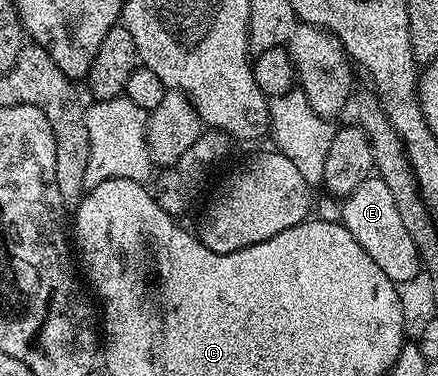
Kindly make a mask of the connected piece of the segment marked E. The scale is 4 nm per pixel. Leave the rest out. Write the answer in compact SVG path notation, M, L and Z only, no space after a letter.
M370 176L363 184L359 184L359 188L348 194L340 206L341 225L351 232L351 236L355 236L355 240L359 240L359 248L363 248L363 252L367 252L367 256L371 256L371 260L375 260L375 264L387 272L392 282L407 284L412 277L422 273L421 257L415 248L415 240L411 240L411 232L407 232L399 217L399 208L395 208L395 199L379 176Z

